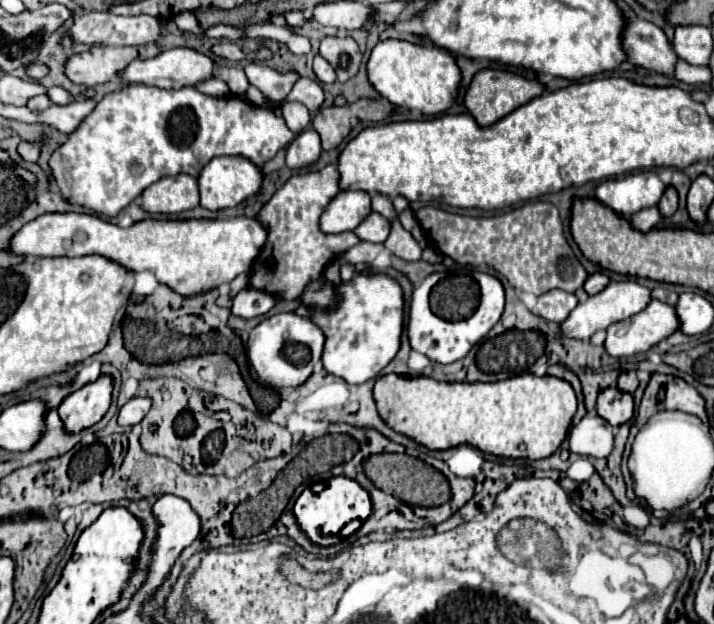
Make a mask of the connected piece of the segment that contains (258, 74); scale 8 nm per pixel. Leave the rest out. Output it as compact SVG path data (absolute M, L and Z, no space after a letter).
M248 63L244 67L244 73L250 81L250 85L258 87L270 101L284 101L286 95L292 91L292 85L296 83L298 75L296 73L278 73L266 65L258 63Z

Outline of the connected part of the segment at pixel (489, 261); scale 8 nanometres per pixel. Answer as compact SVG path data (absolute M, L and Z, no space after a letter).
M532 201L496 217L454 215L436 207L418 209L416 217L440 253L460 265L488 265L502 273L518 291L542 295L552 289L562 289L574 293L588 279L588 273L564 239L558 209L548 201Z

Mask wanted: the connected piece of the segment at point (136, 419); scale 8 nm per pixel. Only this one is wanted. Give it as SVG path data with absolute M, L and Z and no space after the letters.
M132 397L118 413L118 423L120 425L136 425L140 423L146 413L150 411L152 399L150 397Z

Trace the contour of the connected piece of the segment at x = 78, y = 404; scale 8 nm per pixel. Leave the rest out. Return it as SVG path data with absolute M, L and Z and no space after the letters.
M100 375L96 381L86 383L78 391L70 393L58 407L66 431L78 433L98 423L110 407L112 387L112 375Z

